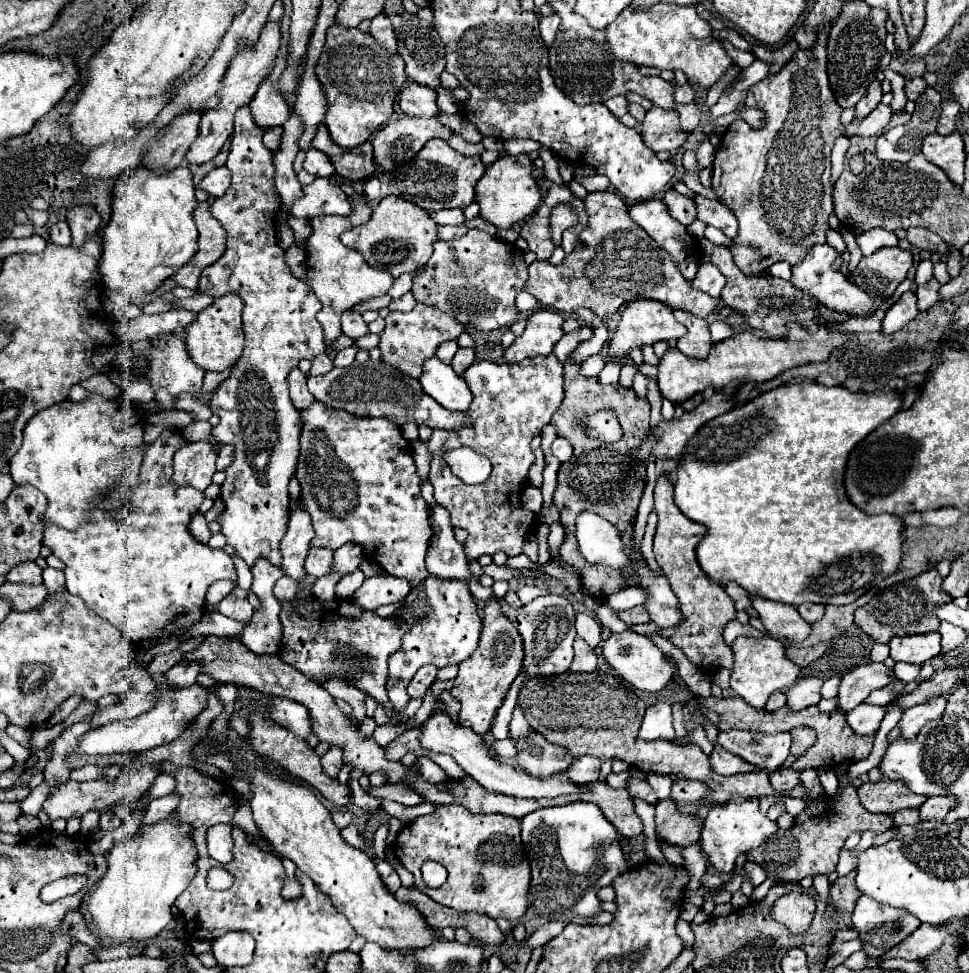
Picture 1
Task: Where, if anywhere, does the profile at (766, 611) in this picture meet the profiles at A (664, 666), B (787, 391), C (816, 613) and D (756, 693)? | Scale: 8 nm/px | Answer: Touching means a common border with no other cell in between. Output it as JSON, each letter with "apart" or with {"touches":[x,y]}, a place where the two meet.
{"A":"apart","B":{"touches":[773,600]},"C":{"touches":[802,617]},"D":{"touches":[775,637]}}

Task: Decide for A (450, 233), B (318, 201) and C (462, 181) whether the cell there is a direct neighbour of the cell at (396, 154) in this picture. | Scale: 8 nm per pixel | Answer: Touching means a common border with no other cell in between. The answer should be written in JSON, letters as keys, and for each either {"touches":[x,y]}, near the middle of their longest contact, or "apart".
{"A":"apart","B":"apart","C":{"touches":[413,156]}}

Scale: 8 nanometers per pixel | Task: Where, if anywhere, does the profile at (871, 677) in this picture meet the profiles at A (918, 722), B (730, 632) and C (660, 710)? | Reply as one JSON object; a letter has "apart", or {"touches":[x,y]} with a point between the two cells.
{"A":"apart","B":"apart","C":"apart"}

